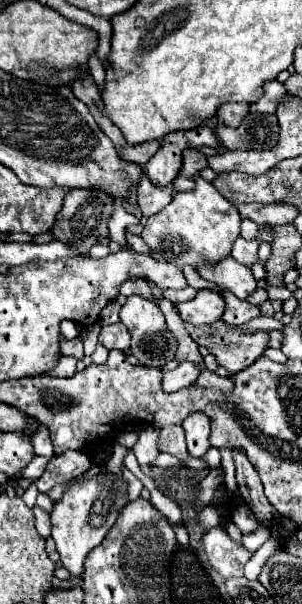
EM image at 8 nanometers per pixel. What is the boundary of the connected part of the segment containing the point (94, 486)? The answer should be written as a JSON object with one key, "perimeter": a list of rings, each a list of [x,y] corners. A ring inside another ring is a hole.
{"perimeter":[[[101,469],[91,479],[77,479],[77,483],[63,495],[59,503],[55,503],[51,513],[51,537],[57,543],[57,551],[61,555],[63,567],[69,571],[71,577],[81,577],[85,557],[91,549],[95,549],[113,527],[119,511],[125,507],[125,481],[119,475],[107,473]]]}

